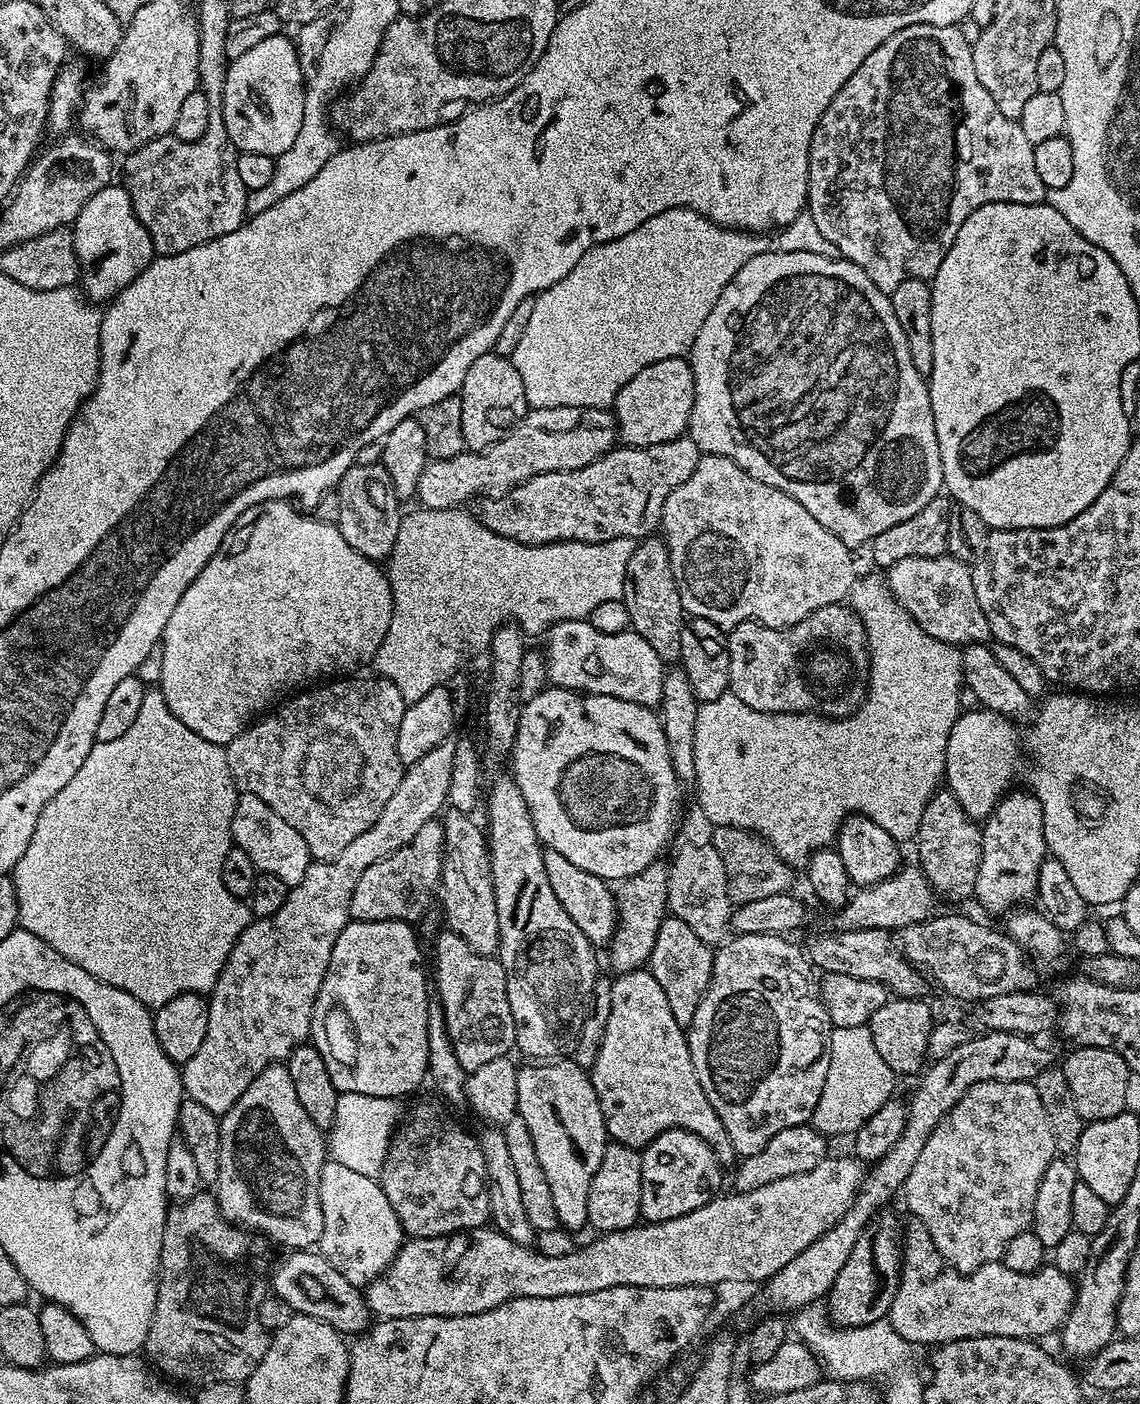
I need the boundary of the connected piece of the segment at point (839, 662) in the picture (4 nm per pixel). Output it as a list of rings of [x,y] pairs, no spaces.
[[[843,603],[814,610],[793,628],[768,628],[757,620],[736,624],[728,632],[730,682],[728,687],[746,706],[759,712],[811,712],[829,718],[852,716],[868,694],[868,639],[866,630],[851,607]]]

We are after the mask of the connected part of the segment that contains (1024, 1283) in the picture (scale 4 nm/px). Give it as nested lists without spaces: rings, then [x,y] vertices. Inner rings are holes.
[[[909,1219],[909,1224],[902,1228],[902,1263],[900,1265],[900,1285],[894,1294],[894,1302],[890,1306],[886,1317],[889,1324],[894,1326],[894,1330],[898,1330],[898,1334],[902,1334],[902,1338],[909,1346],[916,1344],[928,1344],[927,1346],[939,1346],[949,1344],[955,1340],[969,1340],[970,1338],[978,1338],[979,1336],[1001,1336],[1002,1338],[1018,1338],[1019,1340],[1036,1340],[1040,1336],[1048,1336],[1057,1331],[1063,1325],[1068,1312],[1072,1309],[1072,1304],[1076,1301],[1076,1284],[1073,1277],[1062,1274],[1057,1268],[1045,1266],[1031,1272],[1030,1274],[1017,1274],[1015,1270],[1006,1270],[1006,1266],[1002,1263],[987,1264],[978,1270],[967,1274],[948,1274],[952,1276],[940,1276],[940,1271],[945,1271],[946,1265],[943,1258],[938,1254],[938,1250],[934,1246],[934,1242],[930,1238],[930,1230],[926,1230],[926,1226],[922,1226],[922,1222],[918,1219]]]

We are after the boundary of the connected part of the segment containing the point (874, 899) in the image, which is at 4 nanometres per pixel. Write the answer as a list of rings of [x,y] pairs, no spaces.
[[[901,866],[892,876],[857,893],[857,896],[855,893],[839,913],[841,925],[844,928],[902,930],[914,922],[927,920],[933,915],[935,908],[932,907],[938,903],[936,893],[932,891],[924,871],[918,866],[912,866],[912,868]]]

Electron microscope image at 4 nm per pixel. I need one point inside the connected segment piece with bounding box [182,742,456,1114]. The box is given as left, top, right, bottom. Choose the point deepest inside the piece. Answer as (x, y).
(260, 1010)

